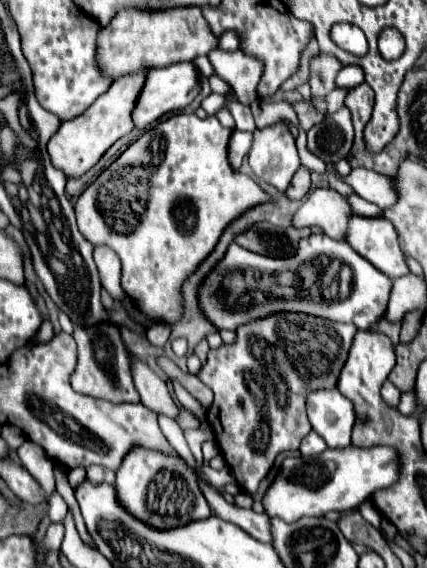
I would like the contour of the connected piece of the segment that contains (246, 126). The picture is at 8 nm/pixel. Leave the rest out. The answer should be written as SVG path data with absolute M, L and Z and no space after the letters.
M238 100L230 102L230 112L232 112L232 118L236 122L237 130L244 130L244 132L254 132L256 126L254 126L254 118L252 118L252 112L250 112L250 106L244 106L244 104L238 104Z

